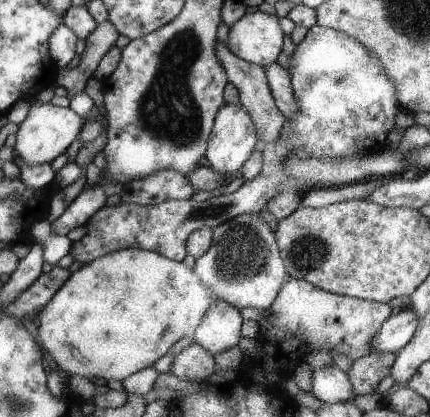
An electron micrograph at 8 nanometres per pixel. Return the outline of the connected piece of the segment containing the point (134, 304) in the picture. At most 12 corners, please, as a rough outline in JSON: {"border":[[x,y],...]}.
{"border":[[117,249],[36,316],[67,374],[121,382],[217,298],[181,261]]}

